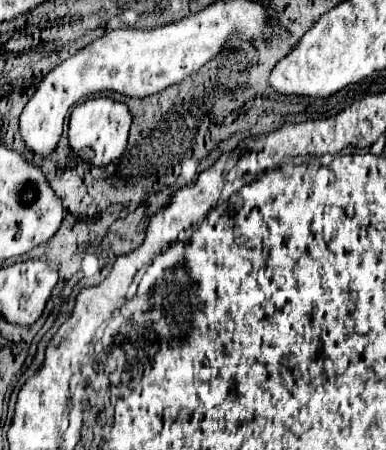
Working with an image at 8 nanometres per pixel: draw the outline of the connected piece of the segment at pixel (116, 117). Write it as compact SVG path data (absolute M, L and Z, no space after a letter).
M95 97L79 103L69 119L69 145L73 151L83 151L91 149L93 157L89 159L91 163L105 167L109 163L117 163L123 155L123 149L127 147L127 137L129 137L129 127L131 127L131 113L125 103L107 99L107 97Z

